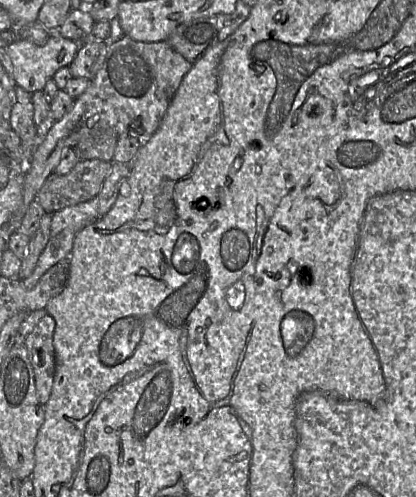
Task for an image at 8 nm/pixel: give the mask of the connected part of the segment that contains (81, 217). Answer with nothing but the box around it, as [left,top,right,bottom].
[21,197,100,289]

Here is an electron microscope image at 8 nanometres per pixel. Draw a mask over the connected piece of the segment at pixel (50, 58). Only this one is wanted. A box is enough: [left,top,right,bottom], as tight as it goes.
[7,33,81,93]

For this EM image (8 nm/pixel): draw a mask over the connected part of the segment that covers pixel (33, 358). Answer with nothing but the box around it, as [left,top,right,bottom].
[24,313,55,405]

